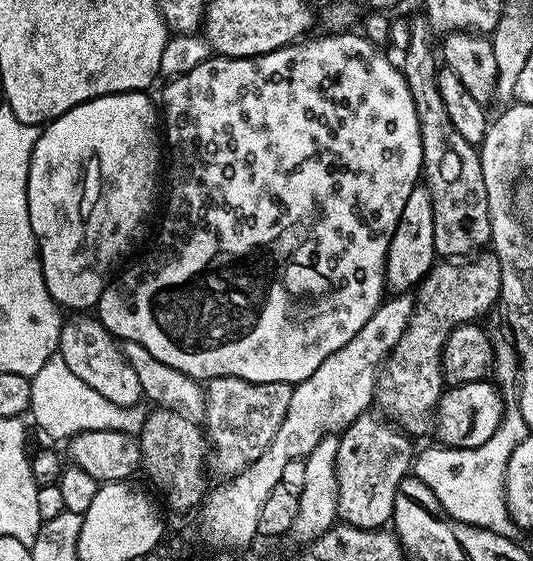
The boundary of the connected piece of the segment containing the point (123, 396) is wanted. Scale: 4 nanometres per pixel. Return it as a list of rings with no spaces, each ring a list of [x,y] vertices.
[[[77,314],[74,320],[66,319],[61,326],[61,346],[59,355],[67,366],[71,366],[87,386],[91,386],[98,394],[103,394],[109,402],[117,406],[130,408],[133,404],[141,404],[143,395],[139,384],[139,375],[128,364],[121,352],[121,344],[105,329],[101,321],[89,314]]]

